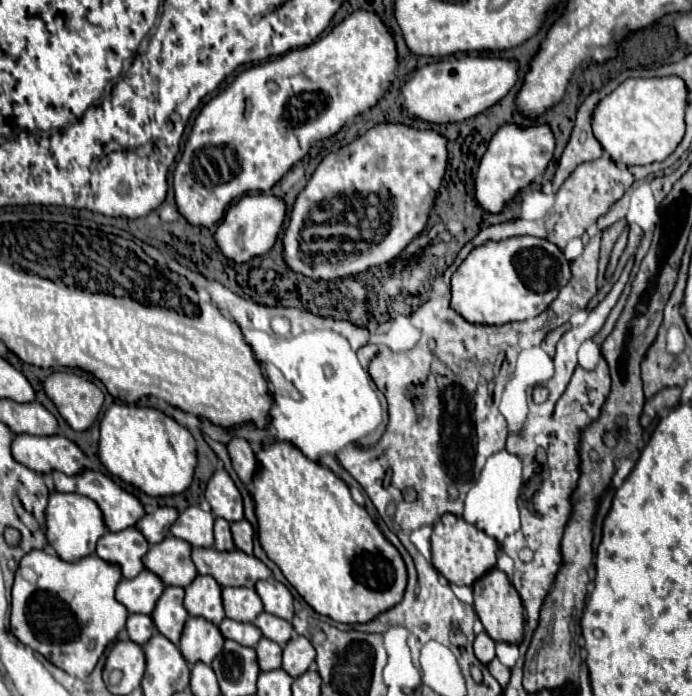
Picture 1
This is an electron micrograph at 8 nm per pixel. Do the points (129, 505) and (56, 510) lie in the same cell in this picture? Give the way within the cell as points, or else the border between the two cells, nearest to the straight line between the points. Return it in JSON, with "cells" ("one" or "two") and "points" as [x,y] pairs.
{"cells":"two","points":[[56,491],[82,494],[94,500],[103,513],[103,520],[105,520],[108,531]]}

